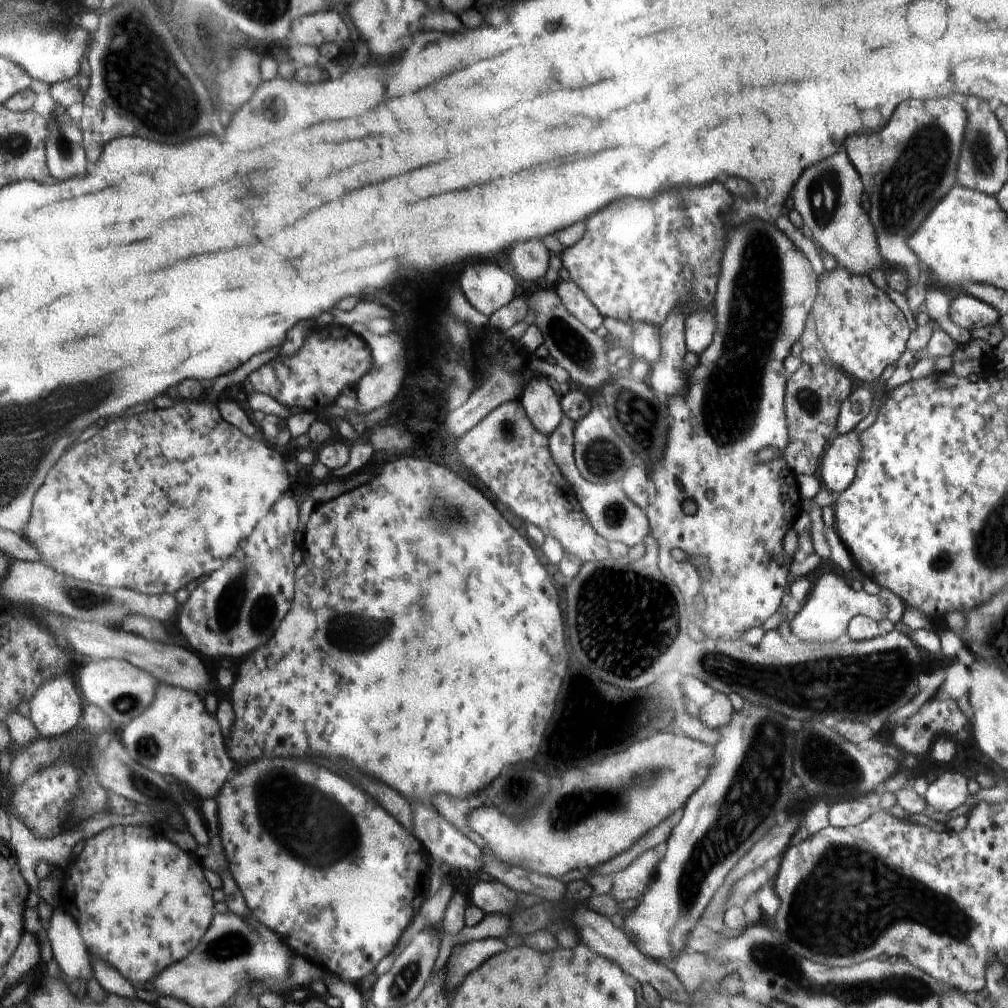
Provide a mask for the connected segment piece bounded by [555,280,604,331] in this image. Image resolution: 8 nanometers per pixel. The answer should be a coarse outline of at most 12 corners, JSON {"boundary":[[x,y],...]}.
{"boundary":[[575,281],[555,289],[568,312],[588,330],[604,316]]}

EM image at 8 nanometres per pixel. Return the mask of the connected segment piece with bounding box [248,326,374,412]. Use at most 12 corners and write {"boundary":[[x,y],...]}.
{"boundary":[[320,328],[248,375],[286,408],[332,406],[374,358]]}

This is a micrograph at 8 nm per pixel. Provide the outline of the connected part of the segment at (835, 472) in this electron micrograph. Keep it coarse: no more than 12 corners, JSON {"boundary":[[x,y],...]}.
{"boundary":[[860,437],[830,441],[818,473],[828,491],[854,482]]}

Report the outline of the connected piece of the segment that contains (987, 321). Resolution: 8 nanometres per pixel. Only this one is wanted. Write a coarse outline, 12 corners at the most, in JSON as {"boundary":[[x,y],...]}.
{"boundary":[[968,294],[952,299],[948,314],[967,332],[995,324],[996,308]]}

